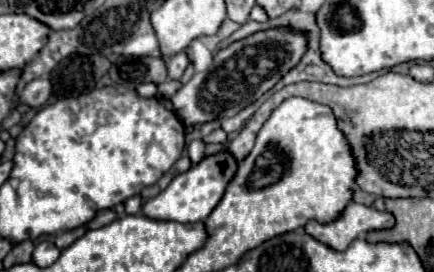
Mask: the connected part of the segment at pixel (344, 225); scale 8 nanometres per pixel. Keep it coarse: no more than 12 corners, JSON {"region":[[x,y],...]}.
{"region":[[349,202],[327,224],[309,220],[305,232],[345,250],[365,232],[391,228],[391,212]]}

